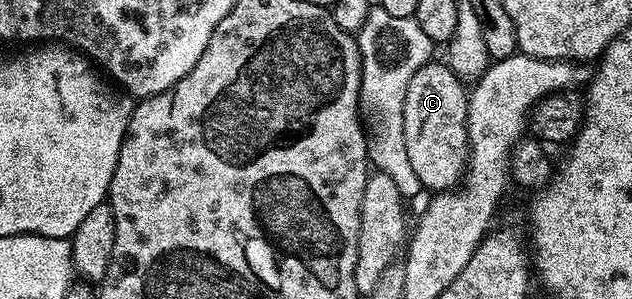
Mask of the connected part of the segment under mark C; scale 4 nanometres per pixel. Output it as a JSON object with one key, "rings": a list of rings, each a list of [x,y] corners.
{"rings":[[[431,60],[412,76],[403,108],[403,136],[413,171],[430,192],[455,189],[470,160],[467,136],[468,90],[459,76],[443,61]]]}

